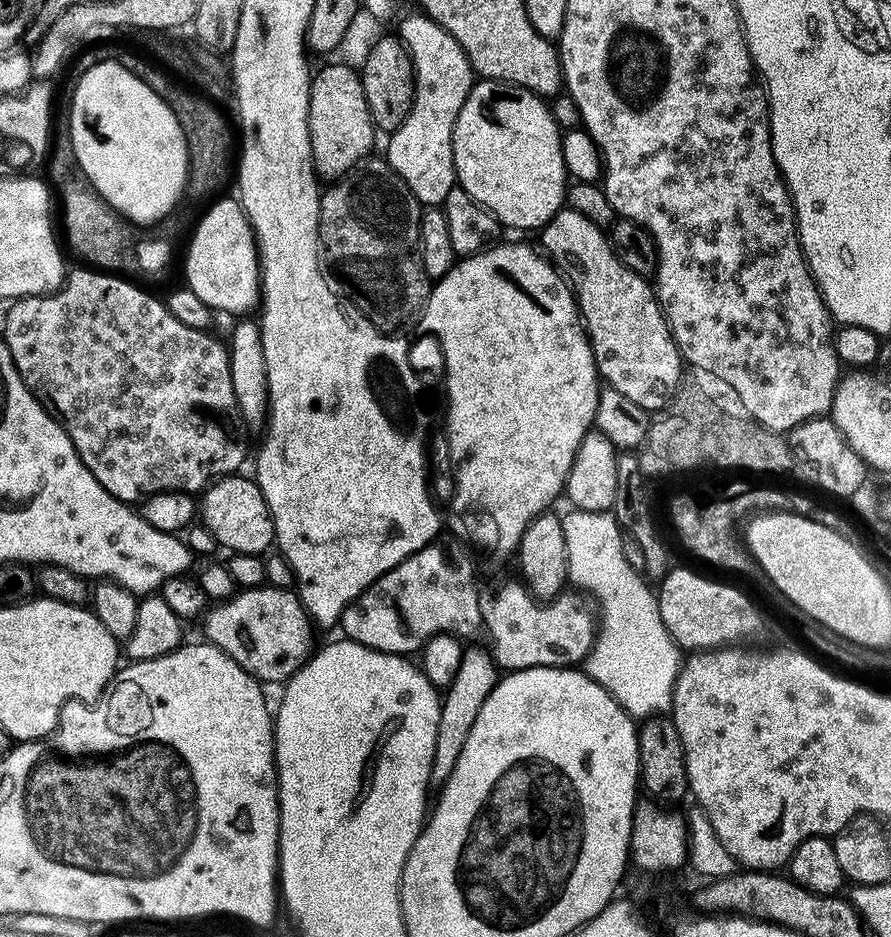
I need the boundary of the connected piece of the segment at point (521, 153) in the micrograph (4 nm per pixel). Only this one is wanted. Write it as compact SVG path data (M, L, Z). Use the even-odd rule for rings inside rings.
M477 79L470 94L458 110L452 135L452 157L456 183L482 205L493 212L505 229L533 228L539 230L565 207L570 177L562 156L562 128L556 125L545 101L530 90L502 80Z

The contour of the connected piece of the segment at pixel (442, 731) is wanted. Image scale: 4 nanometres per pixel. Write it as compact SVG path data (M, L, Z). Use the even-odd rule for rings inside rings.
M469 647L465 651L462 666L454 682L442 696L438 738L434 738L434 762L432 763L431 783L436 786L443 786L450 778L458 762L458 754L462 754L462 746L466 746L466 738L470 738L470 730L478 718L478 710L482 710L482 702L486 702L490 690L494 690L498 679L495 660L483 647L480 648Z

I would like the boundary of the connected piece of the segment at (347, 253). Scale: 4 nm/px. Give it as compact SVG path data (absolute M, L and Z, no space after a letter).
M368 158L359 165L364 176L341 176L323 189L320 198L320 238L318 255L321 269L333 272L348 283L356 304L368 315L367 323L381 330L396 330L399 324L415 317L428 300L430 278L420 257L420 214L422 205L405 185L402 177L393 172L387 159Z

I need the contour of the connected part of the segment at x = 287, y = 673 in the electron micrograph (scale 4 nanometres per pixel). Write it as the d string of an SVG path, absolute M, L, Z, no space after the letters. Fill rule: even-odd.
M261 586L237 591L228 599L213 603L202 617L203 624L204 632L208 635L205 636L207 643L213 644L215 648L221 648L231 660L242 666L242 670L246 670L255 680L265 685L283 685L314 652L314 647L312 648L314 625L308 619L308 612L299 595L286 588Z

